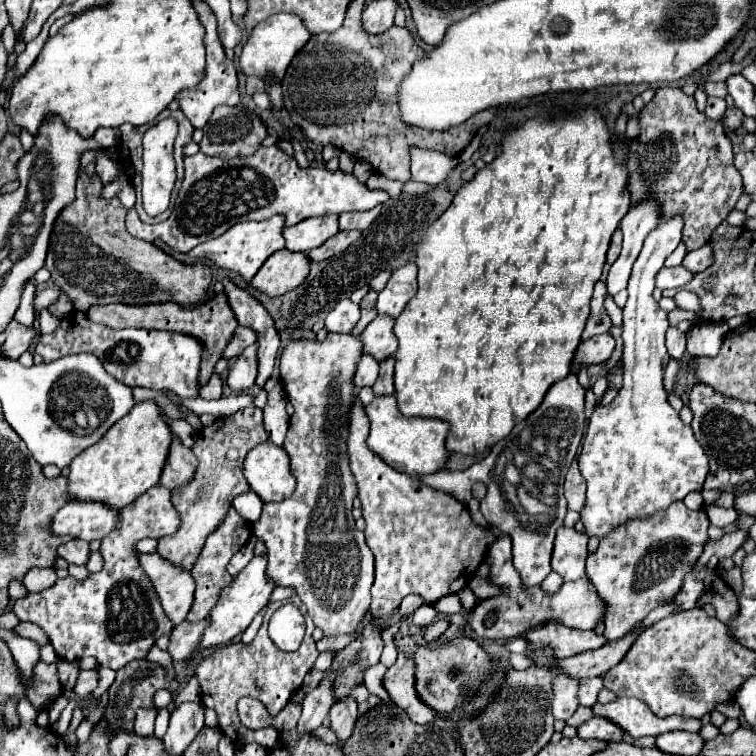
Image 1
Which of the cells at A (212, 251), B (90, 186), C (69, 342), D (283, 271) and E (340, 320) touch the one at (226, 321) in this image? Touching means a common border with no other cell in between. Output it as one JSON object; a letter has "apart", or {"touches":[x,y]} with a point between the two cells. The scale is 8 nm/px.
{"A":"apart","B":{"touches":[149,303]},"C":{"touches":[156,330]},"D":"apart","E":"apart"}

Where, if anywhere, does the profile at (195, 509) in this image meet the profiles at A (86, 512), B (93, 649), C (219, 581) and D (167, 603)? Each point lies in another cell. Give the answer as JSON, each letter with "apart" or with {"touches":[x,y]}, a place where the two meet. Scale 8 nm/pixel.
{"A":"apart","B":{"touches":[178,516]},"C":{"touches":[208,537]},"D":{"touches":[171,563]}}

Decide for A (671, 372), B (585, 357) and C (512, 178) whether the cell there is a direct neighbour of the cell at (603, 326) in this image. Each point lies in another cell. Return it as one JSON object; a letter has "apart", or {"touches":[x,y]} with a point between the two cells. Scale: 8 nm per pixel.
{"A":"apart","B":{"touches":[594,336]},"C":{"touches":[588,315]}}

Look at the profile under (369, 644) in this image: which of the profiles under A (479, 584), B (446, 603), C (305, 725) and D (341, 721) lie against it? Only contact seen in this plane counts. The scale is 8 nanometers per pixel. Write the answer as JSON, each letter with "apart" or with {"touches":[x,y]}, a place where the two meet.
{"A":"apart","B":"apart","C":{"touches":[333,692]},"D":{"touches":[341,700]}}

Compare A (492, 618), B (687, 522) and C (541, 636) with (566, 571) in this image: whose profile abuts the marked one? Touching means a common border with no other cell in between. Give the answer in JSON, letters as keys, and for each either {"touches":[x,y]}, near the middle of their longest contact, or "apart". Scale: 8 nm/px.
{"A":{"touches":[576,579]},"B":{"touches":[585,566]},"C":"apart"}

